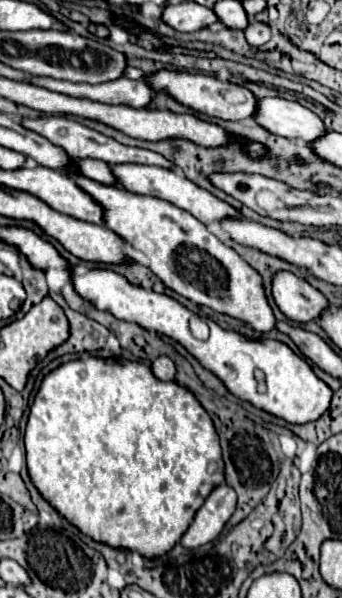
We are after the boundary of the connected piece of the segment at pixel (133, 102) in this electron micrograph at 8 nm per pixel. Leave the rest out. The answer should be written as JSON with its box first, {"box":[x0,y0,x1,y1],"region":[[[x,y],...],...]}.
{"box":[32,77,156,109],"region":[[[32,77],[32,83],[46,87],[50,91],[72,95],[72,97],[86,97],[86,99],[108,103],[108,105],[128,105],[128,107],[142,107],[142,109],[148,107],[156,95],[156,91],[148,89],[144,81],[132,81],[126,77],[100,83],[100,85],[56,81],[50,77]]]}

